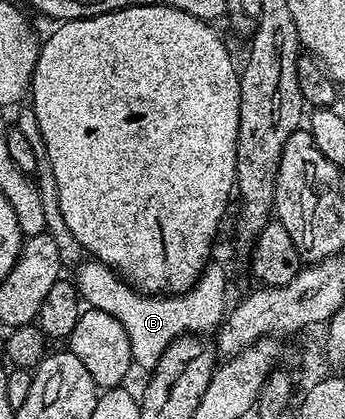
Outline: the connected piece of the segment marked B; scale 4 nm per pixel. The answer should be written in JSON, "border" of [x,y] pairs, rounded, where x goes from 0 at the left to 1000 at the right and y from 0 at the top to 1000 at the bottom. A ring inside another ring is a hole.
{"border":[[[272,625],[226,644],[220,680],[238,718],[267,737],[330,754],[357,776],[380,816],[380,850],[391,876],[443,885],[449,869],[513,807],[533,797],[586,792],[594,778],[629,780],[658,747],[655,654],[623,630],[600,632],[568,680],[536,702],[438,706],[391,692],[374,673],[342,661],[296,625]]]}

